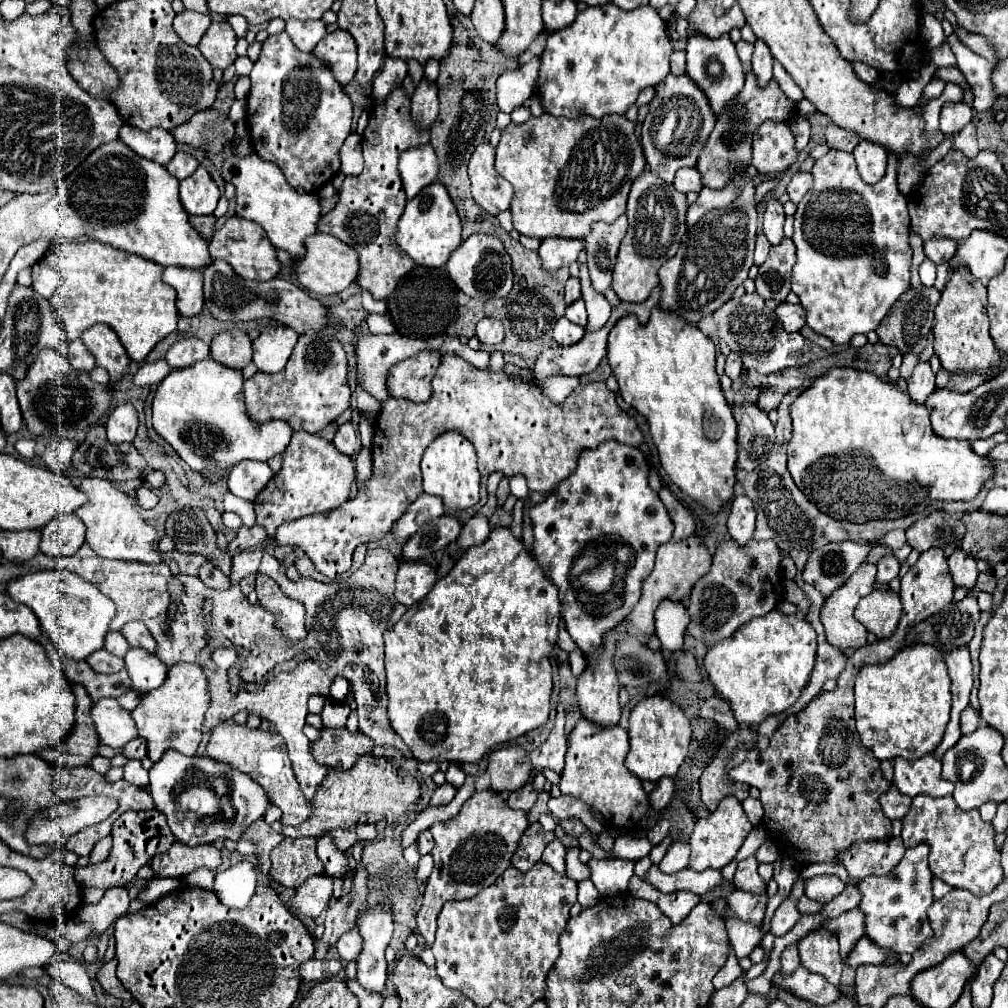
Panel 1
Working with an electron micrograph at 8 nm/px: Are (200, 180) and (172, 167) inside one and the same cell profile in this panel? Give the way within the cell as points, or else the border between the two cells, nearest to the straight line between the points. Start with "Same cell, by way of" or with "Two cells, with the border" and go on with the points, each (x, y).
Two cells, with the border (180, 181), (191, 176), (200, 165)

